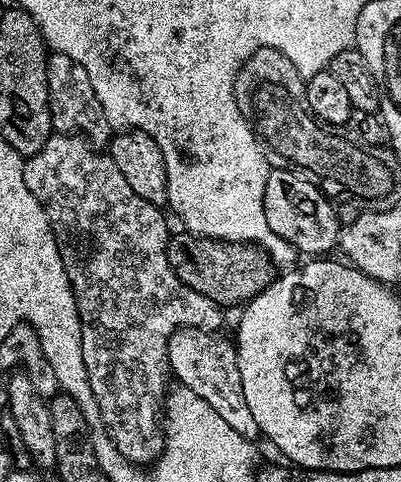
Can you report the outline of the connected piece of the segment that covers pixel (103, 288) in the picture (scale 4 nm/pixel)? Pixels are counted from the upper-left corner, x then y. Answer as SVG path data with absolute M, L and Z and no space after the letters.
M53 134L41 146L41 150L37 150L32 156L26 157L23 173L25 174L25 186L29 186L33 198L37 198L37 202L41 202L41 206L49 218L49 226L53 230L57 250L61 254L61 262L65 266L71 289L75 295L79 321L81 322L81 358L85 362L89 386L99 407L98 419L103 419L103 424L107 427L106 435L126 460L130 460L133 464L147 466L156 460L163 450L161 409L164 407L165 397L169 391L169 383L167 384L167 376L169 380L169 365L167 363L169 338L179 328L216 330L215 328L222 326L225 312L218 304L214 304L212 300L205 298L205 294L197 294L197 290L185 286L179 281L177 274L173 274L173 266L169 266L169 258L167 257L169 229L167 229L167 220L163 217L164 209L153 202L145 202L145 198L140 198L131 189L129 182L125 182L125 177L121 174L121 170L117 170L117 166L112 162L110 155L103 153L102 156L99 152L102 151L96 145L78 134Z

